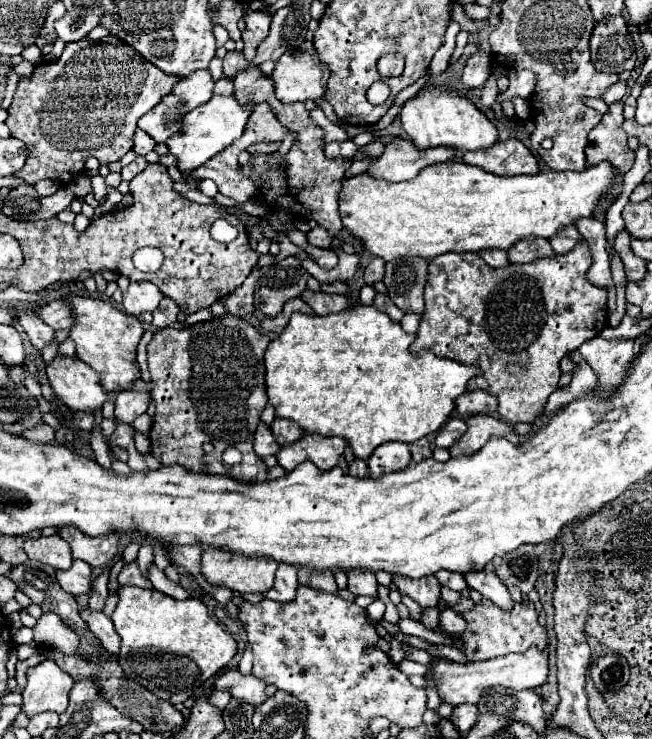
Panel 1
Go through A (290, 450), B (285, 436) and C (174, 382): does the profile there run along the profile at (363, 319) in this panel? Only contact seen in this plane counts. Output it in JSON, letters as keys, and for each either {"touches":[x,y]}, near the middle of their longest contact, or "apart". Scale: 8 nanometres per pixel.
{"A":{"touches":[327,436]},"B":{"touches":[292,421]},"C":{"touches":[264,373]}}

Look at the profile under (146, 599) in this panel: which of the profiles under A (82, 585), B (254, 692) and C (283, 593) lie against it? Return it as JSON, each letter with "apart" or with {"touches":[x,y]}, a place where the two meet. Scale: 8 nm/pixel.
{"A":"apart","B":{"touches":[221,671]},"C":"apart"}

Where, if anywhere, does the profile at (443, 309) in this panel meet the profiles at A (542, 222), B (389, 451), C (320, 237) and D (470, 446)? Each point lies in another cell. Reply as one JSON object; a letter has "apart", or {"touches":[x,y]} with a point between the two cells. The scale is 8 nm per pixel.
{"A":{"touches":[455,252]},"B":"apart","C":"apart","D":{"touches":[505,420]}}

